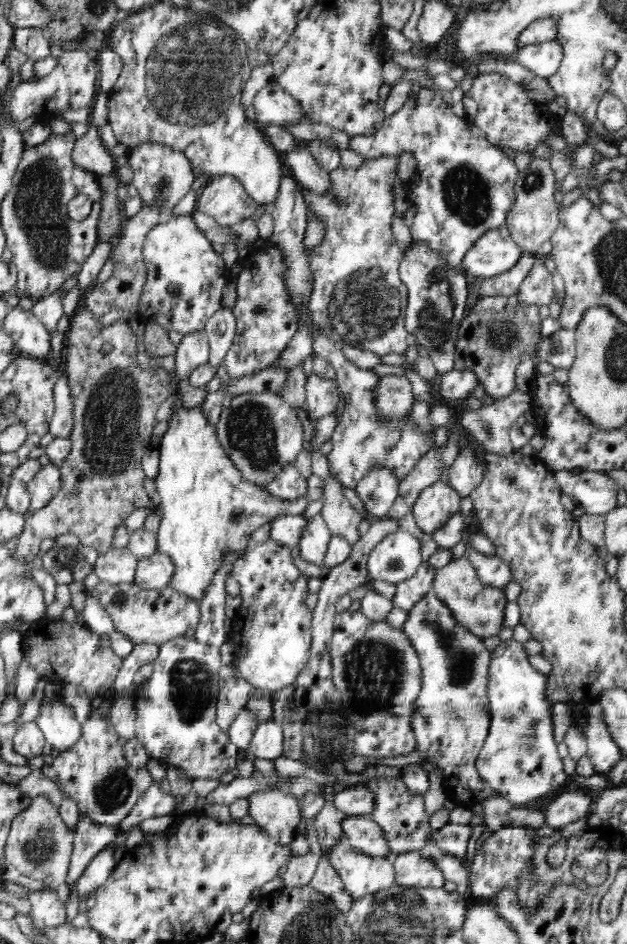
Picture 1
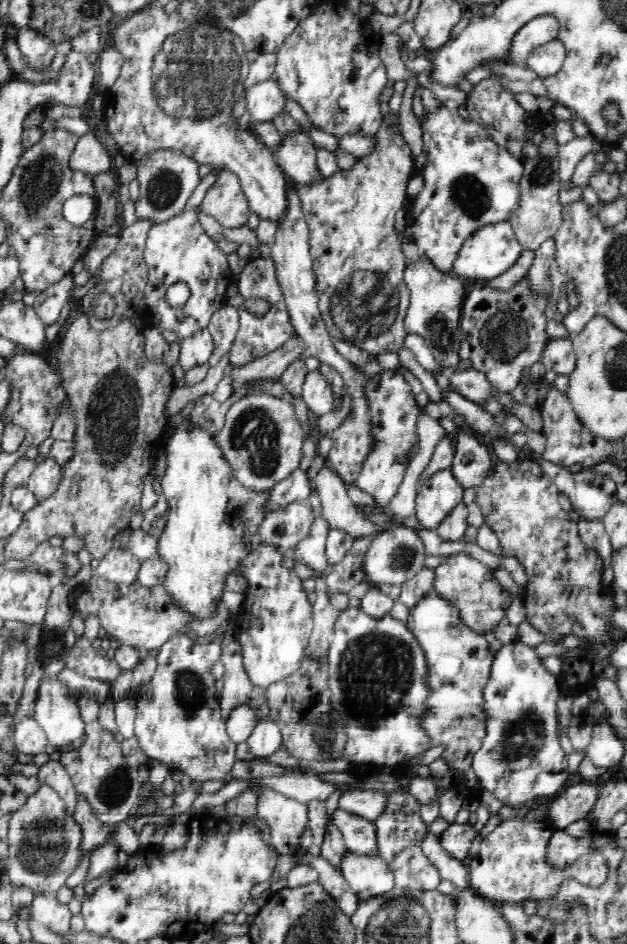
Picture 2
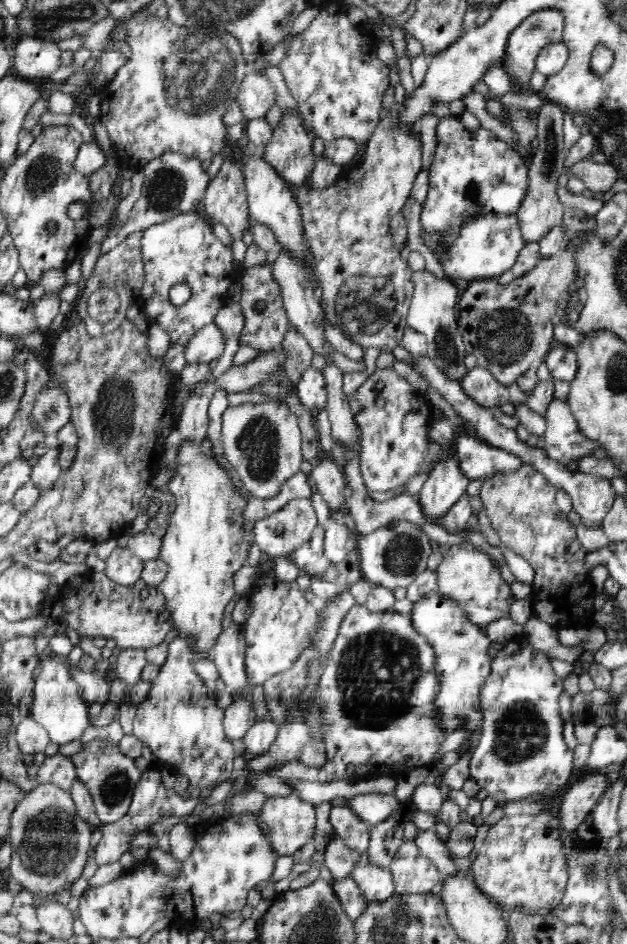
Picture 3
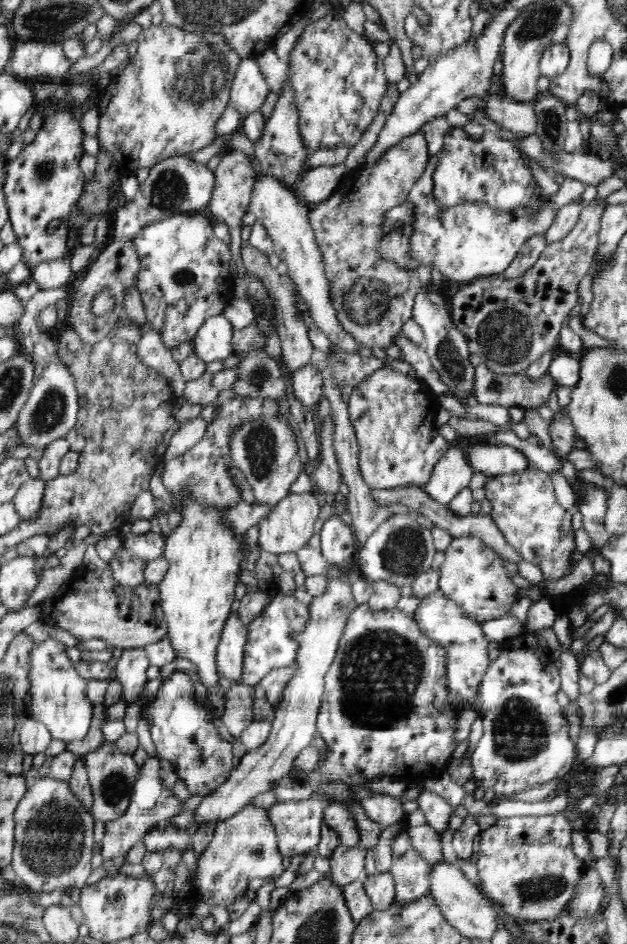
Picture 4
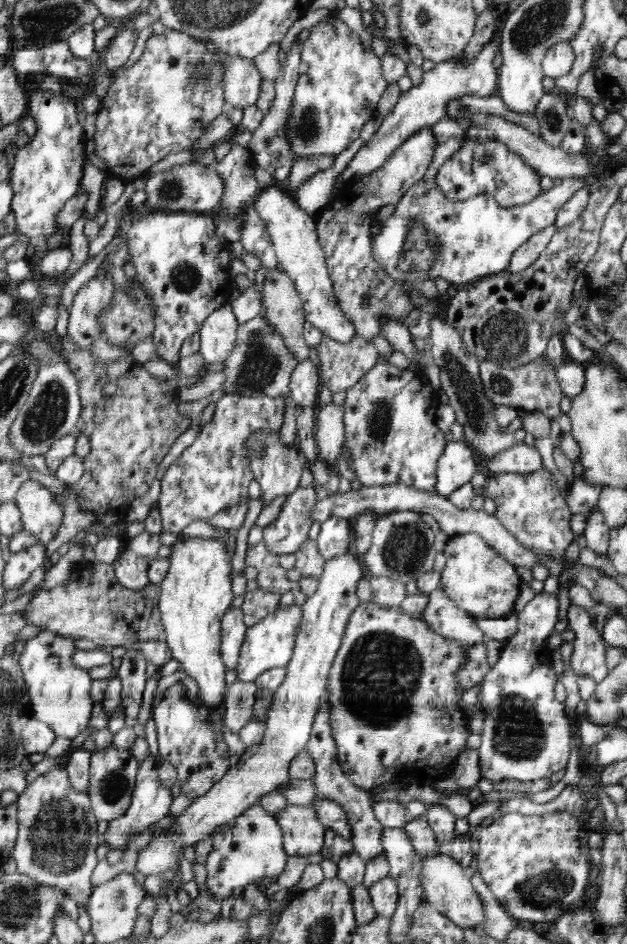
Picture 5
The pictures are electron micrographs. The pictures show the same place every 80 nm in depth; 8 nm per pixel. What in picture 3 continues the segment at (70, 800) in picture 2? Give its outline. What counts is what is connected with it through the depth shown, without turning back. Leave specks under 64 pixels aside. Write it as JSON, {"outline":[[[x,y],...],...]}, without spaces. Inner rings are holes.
{"outline":[[[56,754],[46,756],[42,765],[39,766],[37,778],[39,784],[52,782],[52,784],[58,784],[58,788],[69,792],[70,788],[72,788],[72,782],[76,780],[77,776],[75,775],[72,759],[69,756]]]}

